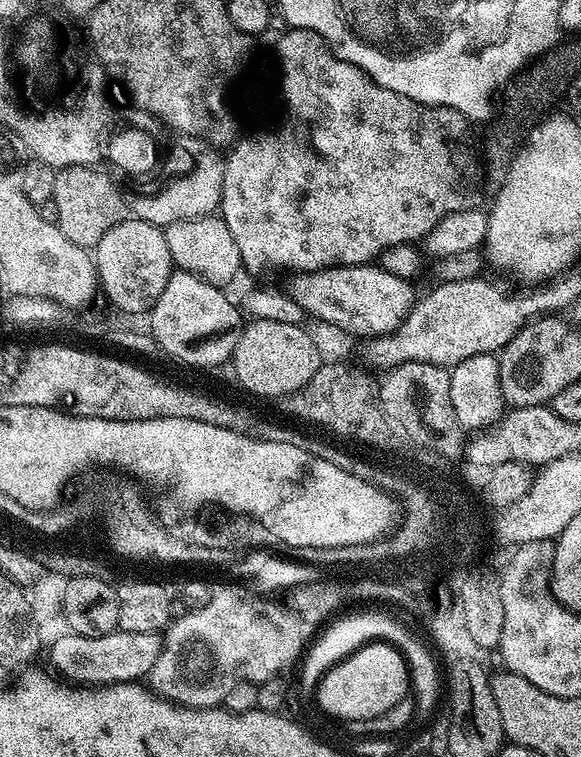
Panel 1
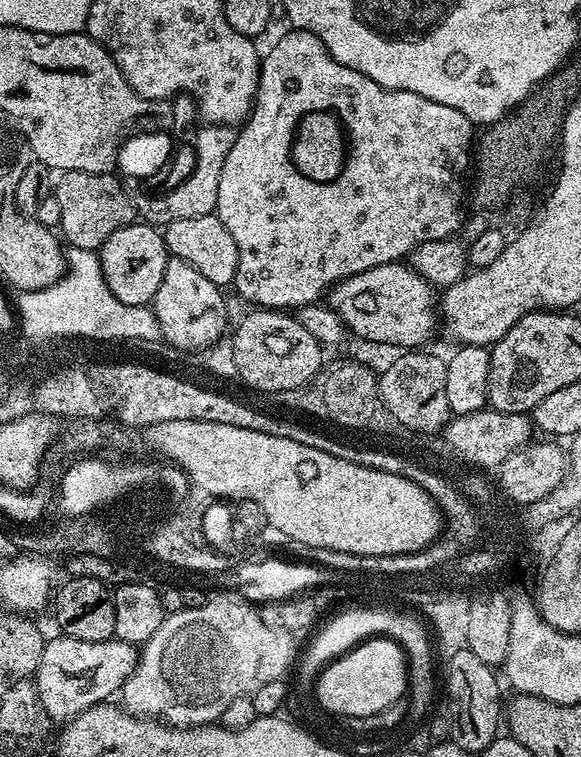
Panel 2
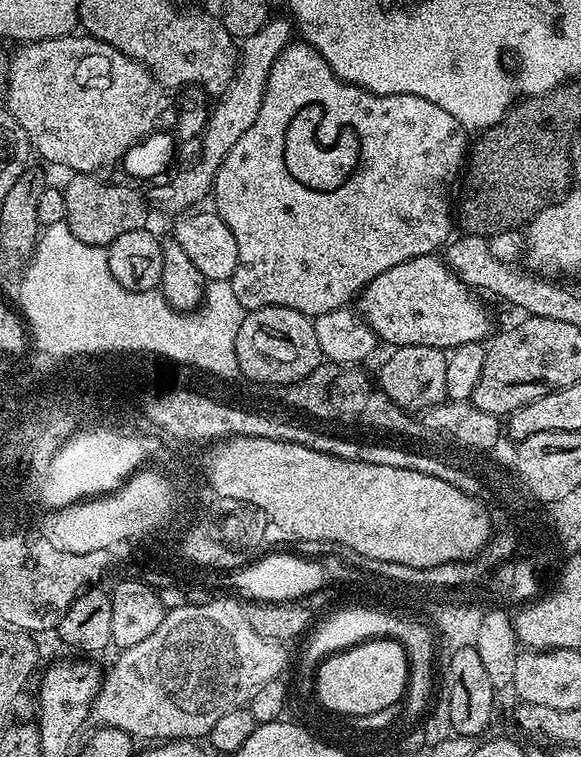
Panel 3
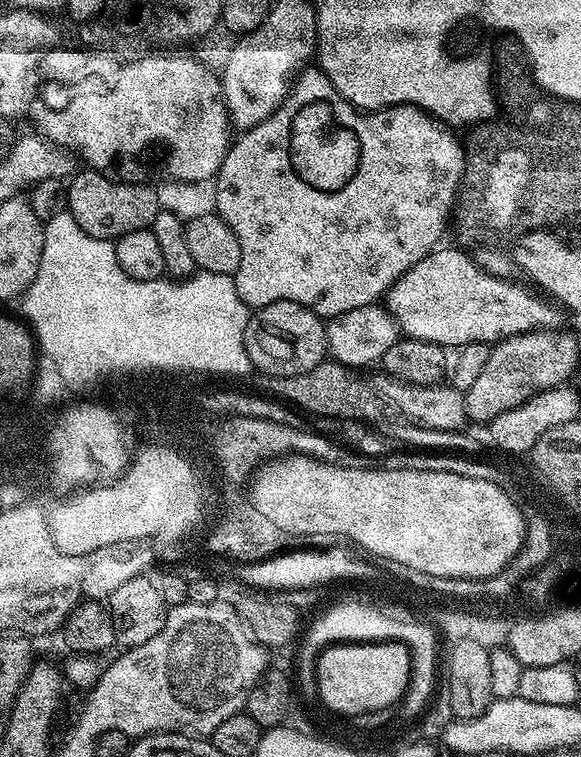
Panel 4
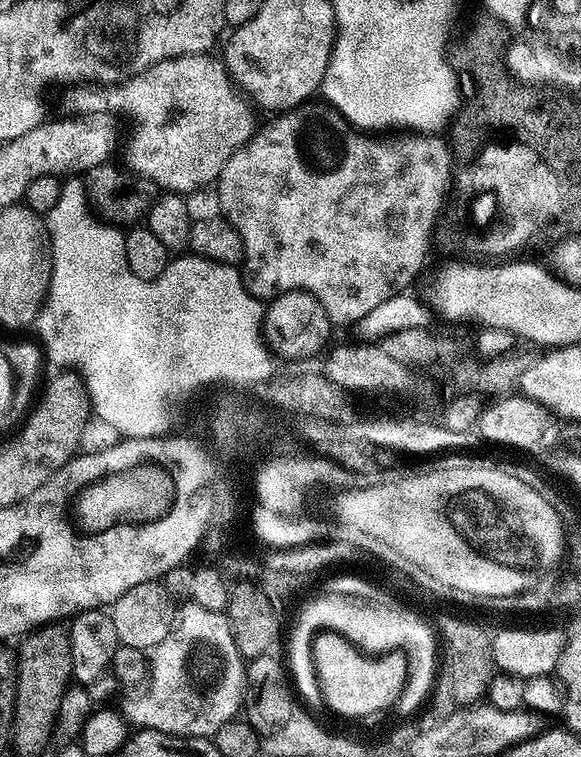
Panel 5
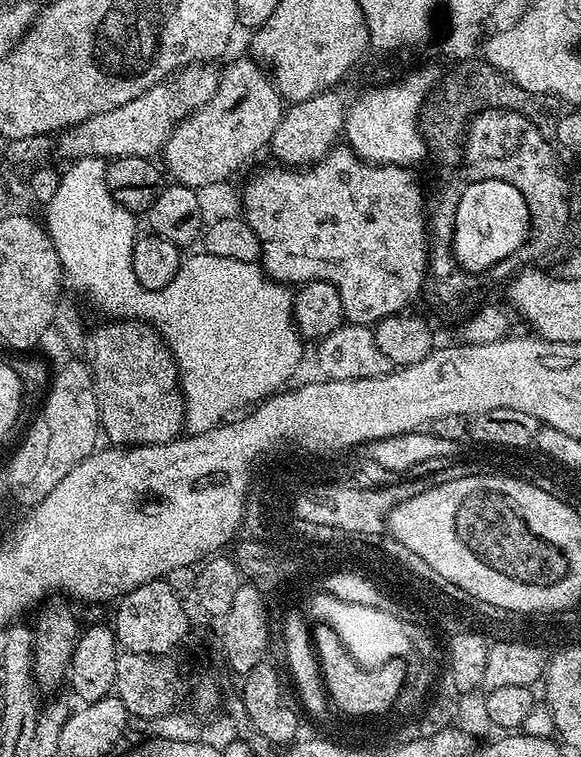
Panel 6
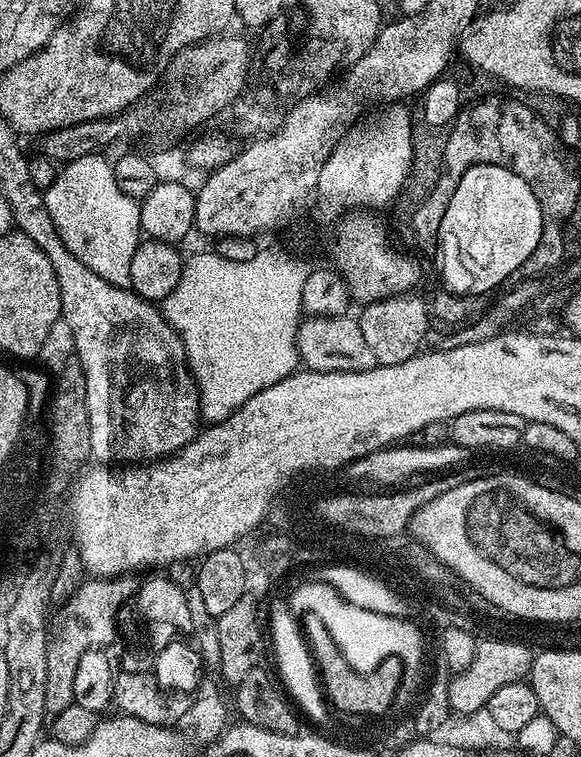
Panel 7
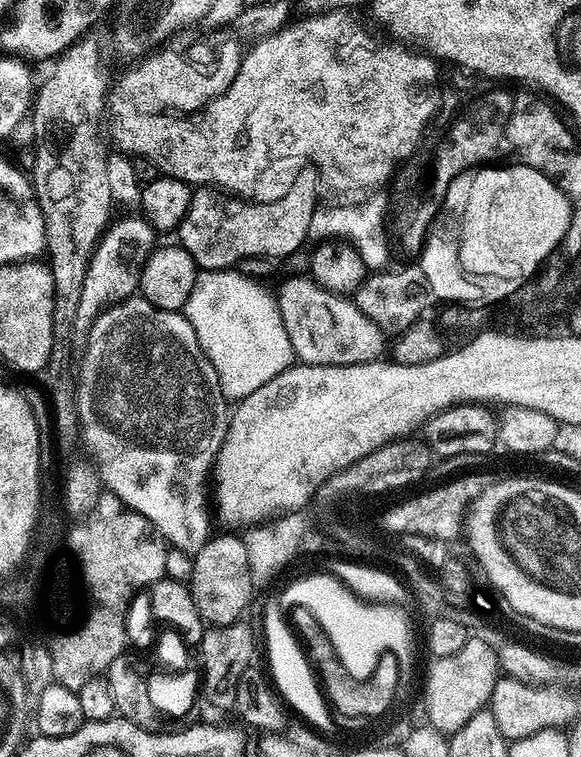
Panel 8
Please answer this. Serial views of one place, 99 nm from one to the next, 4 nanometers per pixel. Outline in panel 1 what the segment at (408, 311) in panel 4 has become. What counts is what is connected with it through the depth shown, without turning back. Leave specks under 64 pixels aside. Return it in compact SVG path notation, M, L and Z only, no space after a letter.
M372 264L323 268L317 272L297 272L291 278L293 280L290 295L294 302L298 302L298 306L302 306L305 314L311 317L312 320L330 322L331 325L341 327L353 338L360 338L360 336L375 338L394 331L408 316L408 311L412 309L414 303L413 285L409 281L394 278L394 274L386 274L386 270Z

